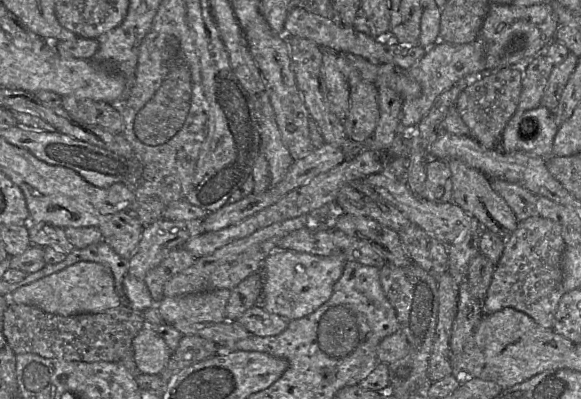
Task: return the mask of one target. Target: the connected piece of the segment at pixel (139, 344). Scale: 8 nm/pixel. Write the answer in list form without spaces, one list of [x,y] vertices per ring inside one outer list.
[[[144,326],[133,339],[132,351],[138,371],[149,375],[159,374],[172,353],[164,339],[149,326]]]

